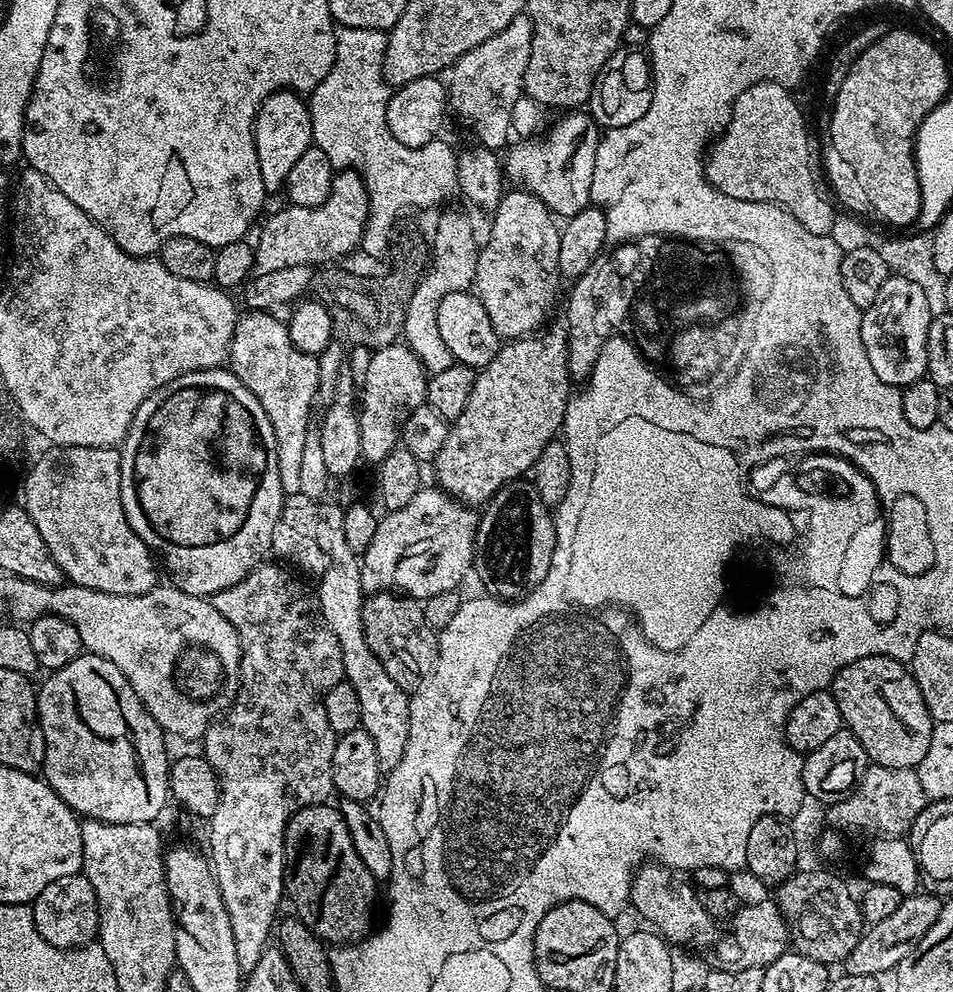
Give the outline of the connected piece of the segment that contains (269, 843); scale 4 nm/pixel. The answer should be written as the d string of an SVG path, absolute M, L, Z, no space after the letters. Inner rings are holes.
M261 562L256 569L242 582L230 586L221 592L215 592L210 598L214 610L238 630L240 639L240 649L242 658L240 659L240 689L236 691L236 699L228 708L223 716L213 720L212 725L208 727L202 737L202 754L210 762L210 766L215 770L216 777L220 783L220 797L218 798L218 810L207 821L208 824L208 844L212 847L210 851L210 863L212 873L216 876L218 890L222 894L222 902L226 906L226 914L230 914L230 930L234 930L234 951L238 954L238 966L241 973L247 974L258 966L258 958L262 958L264 949L269 947L270 940L268 935L273 935L274 925L277 923L276 907L280 904L280 896L285 895L284 891L284 831L294 814L306 806L325 803L329 799L328 795L333 795L332 787L332 763L334 762L334 746L336 745L336 732L330 730L330 721L326 718L326 694L338 686L338 682L344 679L344 667L342 666L342 650L338 646L338 638L328 629L326 621L320 617L320 605L317 597L312 596L304 589L304 584L300 580L295 580L291 576L293 573L287 567L279 563Z

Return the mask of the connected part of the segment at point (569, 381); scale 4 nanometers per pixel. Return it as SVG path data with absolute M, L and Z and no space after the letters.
M552 322L543 329L543 336L544 340L536 340L540 338L530 335L505 343L494 362L477 371L474 394L470 394L466 410L451 421L446 446L442 446L434 461L435 483L461 504L487 505L499 488L527 477L534 462L538 462L538 454L546 450L551 440L557 439L564 427L574 392L574 381L568 372L568 330L563 323Z

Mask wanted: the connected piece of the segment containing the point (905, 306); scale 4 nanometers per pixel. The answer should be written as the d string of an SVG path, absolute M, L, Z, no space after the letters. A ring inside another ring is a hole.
M890 274L878 290L874 302L862 312L862 346L866 346L866 358L874 366L874 374L890 386L901 390L909 384L925 379L926 334L930 334L930 322L934 315L933 301L910 278Z

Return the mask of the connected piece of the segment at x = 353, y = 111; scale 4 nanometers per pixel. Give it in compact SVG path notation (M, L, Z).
M361 28L336 29L336 57L334 66L330 66L330 74L318 82L318 86L310 94L307 101L312 119L312 143L330 158L333 169L357 172L368 188L368 221L364 227L364 237L360 239L359 251L365 252L370 259L376 260L388 248L388 235L396 224L400 212L407 208L432 208L443 200L457 195L458 166L457 149L452 149L444 141L437 138L421 148L402 146L390 134L390 126L386 126L386 106L390 95L390 86L382 74L382 62L386 54L387 32L378 30L362 30Z

